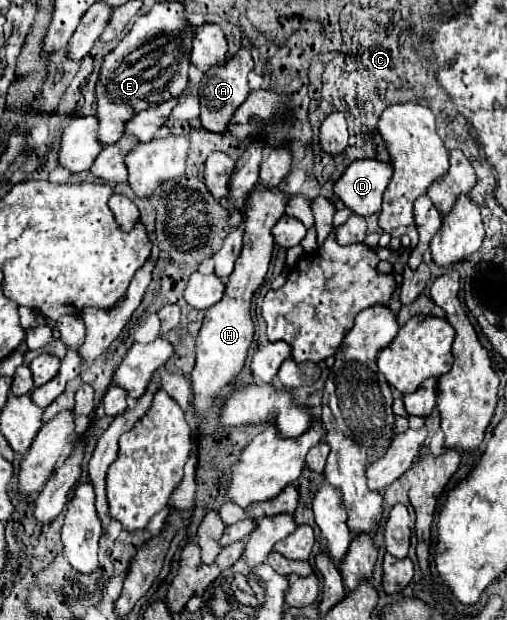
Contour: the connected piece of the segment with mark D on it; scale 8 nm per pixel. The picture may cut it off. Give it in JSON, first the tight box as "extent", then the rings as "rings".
{"extent":[335,158,391,216],"rings":[[[375,158],[355,160],[335,182],[335,194],[355,214],[371,216],[381,210],[381,198],[391,176],[391,164],[379,162]]]}

